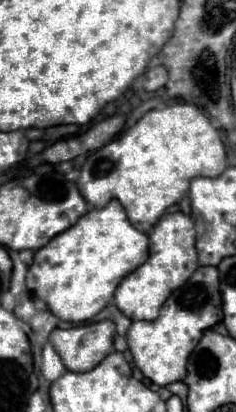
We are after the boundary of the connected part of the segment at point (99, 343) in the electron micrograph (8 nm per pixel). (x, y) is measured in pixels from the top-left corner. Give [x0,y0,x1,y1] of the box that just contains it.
[51,321,115,371]

